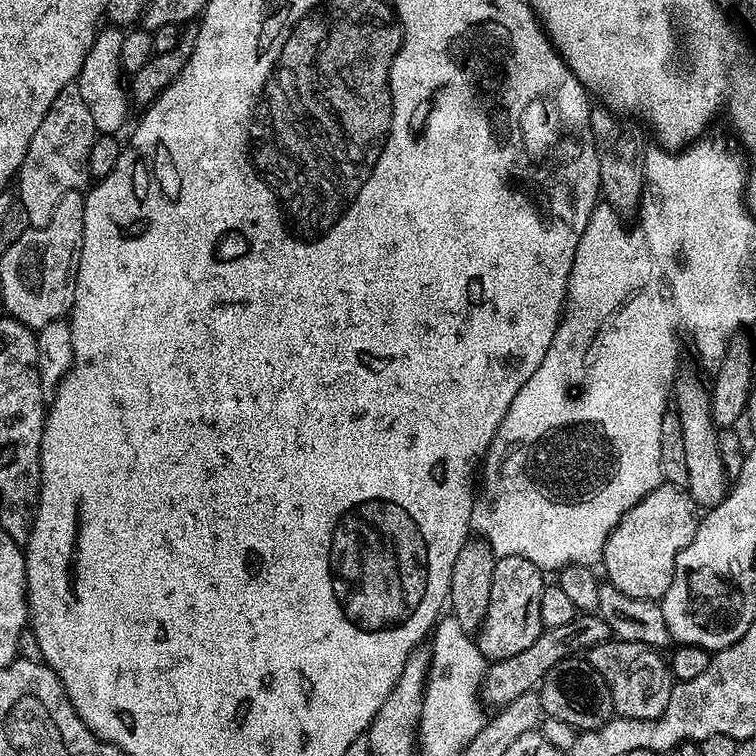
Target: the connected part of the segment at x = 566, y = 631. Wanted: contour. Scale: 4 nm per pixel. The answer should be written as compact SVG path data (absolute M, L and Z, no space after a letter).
M578 614L570 622L562 626L545 628L527 650L513 654L510 658L491 661L484 670L482 700L485 705L493 704L499 710L504 705L514 702L522 694L539 689L541 680L558 662L569 659L573 655L572 648L587 650L596 644L604 644L613 639L612 631L606 621L598 614Z

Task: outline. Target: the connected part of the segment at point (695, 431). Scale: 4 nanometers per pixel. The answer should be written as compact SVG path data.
M696 376L677 379L674 384L674 411L681 420L683 449L686 452L687 477L689 482L686 491L701 509L707 510L724 501L730 487L730 476L727 476L726 466L720 454L720 437L716 426L712 423L712 409L710 407L710 388L703 384Z

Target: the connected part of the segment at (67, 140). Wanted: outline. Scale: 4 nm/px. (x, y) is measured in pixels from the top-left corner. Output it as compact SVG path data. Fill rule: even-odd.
M63 88L58 98L54 98L54 106L46 110L46 118L42 118L34 138L30 138L26 158L22 158L22 166L14 184L18 202L26 210L31 227L46 226L46 222L50 222L50 214L54 214L54 206L58 206L58 198L67 192L83 189L89 183L90 146L94 146L97 135L89 107L78 88Z

